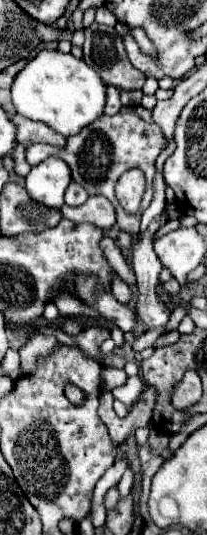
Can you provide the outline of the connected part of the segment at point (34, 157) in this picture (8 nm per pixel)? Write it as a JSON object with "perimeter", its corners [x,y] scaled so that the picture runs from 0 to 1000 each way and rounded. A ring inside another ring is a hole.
{"perimeter":[[[594,200],[565,215],[546,219],[517,219],[498,215],[469,230],[411,237],[411,245],[353,252],[353,256],[324,256],[324,271],[304,279],[275,279],[275,275],[237,275],[217,267],[188,267],[188,271],[150,271],[130,279],[130,301],[140,308],[179,308],[198,305],[208,297],[227,293],[295,293],[343,323],[353,323],[353,338],[401,346],[420,353],[430,364],[507,364],[565,391],[565,421],[614,432],[623,439],[662,439],[671,436],[671,413],[681,413],[681,402],[691,394],[720,387],[729,379],[729,368],[739,368],[739,350],[729,350],[729,338],[739,338],[739,327],[749,327],[749,301],[768,293],[768,286],[807,275],[807,264],[797,264],[797,252],[787,245],[749,234],[729,207],[710,207],[700,200]],[[614,316],[681,316],[700,323],[700,342],[720,342],[720,350],[700,353],[691,361],[691,372],[681,372],[681,383],[671,383],[671,394],[662,398],[614,398],[575,376],[556,372],[556,342],[565,335],[585,331],[585,323],[604,323]]]}

